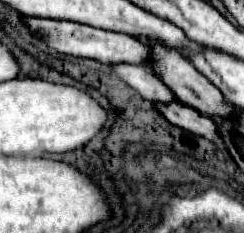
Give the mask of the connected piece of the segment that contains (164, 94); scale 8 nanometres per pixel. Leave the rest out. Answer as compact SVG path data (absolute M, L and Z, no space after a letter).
M114 65L114 73L152 103L168 105L176 101L176 95L170 91L170 87L148 67L142 69L142 65Z

